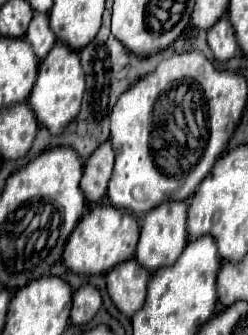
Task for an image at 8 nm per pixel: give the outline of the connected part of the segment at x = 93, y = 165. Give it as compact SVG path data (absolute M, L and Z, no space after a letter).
M109 140L103 142L87 158L85 168L83 168L83 178L81 178L81 190L85 192L85 198L91 204L101 202L101 198L105 196L107 182L109 182L109 176L111 176L111 170L113 170L113 160L115 160L115 154L113 154Z

